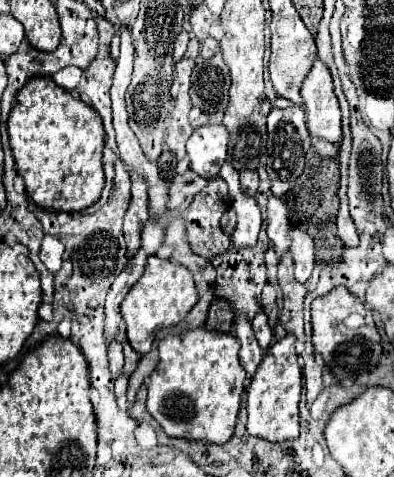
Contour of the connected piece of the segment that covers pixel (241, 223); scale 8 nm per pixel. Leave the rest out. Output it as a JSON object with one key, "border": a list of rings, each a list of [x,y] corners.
{"border":[[[225,163],[221,167],[219,177],[229,185],[229,195],[231,195],[231,207],[237,215],[237,225],[235,231],[229,235],[231,247],[229,249],[243,249],[243,247],[253,247],[257,243],[257,235],[261,229],[261,213],[255,203],[255,197],[243,195],[239,189],[239,173],[231,167],[231,163]]]}

